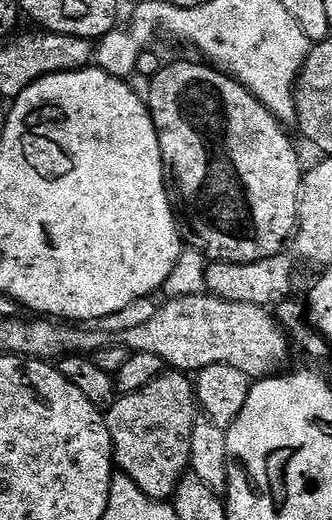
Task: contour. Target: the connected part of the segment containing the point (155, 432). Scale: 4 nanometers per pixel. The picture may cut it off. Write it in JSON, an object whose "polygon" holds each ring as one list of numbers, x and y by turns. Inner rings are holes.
{"polygon":[[164,371,149,387,116,396,114,407,106,410,105,416,111,432,114,464,131,477,149,499,170,502,179,484,188,476,193,429,201,417,192,378,183,371]]}

